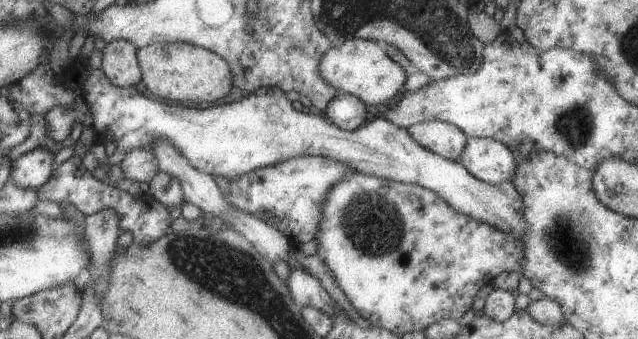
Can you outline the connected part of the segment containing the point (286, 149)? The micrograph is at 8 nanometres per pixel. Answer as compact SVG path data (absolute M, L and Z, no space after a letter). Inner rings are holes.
M101 66L90 69L82 94L81 108L55 107L49 111L46 119L51 139L65 141L75 125L81 123L94 131L96 141L114 141L117 149L125 153L133 149L151 152L155 141L167 141L167 145L179 151L179 155L183 155L197 171L229 181L243 173L299 156L327 157L366 175L429 189L455 211L509 233L517 241L525 235L525 219L521 217L523 207L511 181L497 185L483 183L470 175L458 161L443 159L421 148L406 129L396 127L382 117L375 117L353 131L343 131L331 124L327 117L293 109L285 92L267 87L255 89L248 97L235 103L207 109L193 109L181 104L163 105L157 99L139 95L133 86L115 86Z

